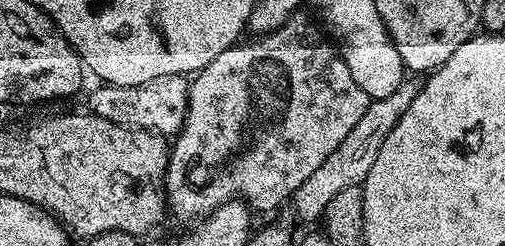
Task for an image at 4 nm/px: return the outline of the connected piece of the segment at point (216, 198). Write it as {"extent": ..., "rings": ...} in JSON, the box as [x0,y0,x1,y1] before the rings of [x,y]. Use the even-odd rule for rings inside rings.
{"extent":[164,18,370,221],"rings":[[[293,18],[278,30],[268,33],[267,36],[253,39],[251,41],[253,44],[241,43],[239,46],[222,50],[222,54],[218,54],[218,58],[214,58],[214,62],[210,62],[205,68],[201,68],[199,72],[195,73],[188,90],[188,113],[184,115],[184,125],[180,127],[180,131],[174,137],[168,158],[168,172],[164,176],[166,208],[169,213],[173,212],[178,219],[199,221],[229,200],[239,200],[257,213],[259,213],[258,211],[274,211],[283,200],[284,203],[291,201],[298,186],[302,186],[302,182],[306,182],[306,178],[310,178],[310,174],[314,174],[314,170],[318,170],[318,166],[322,166],[322,162],[326,162],[326,158],[330,158],[330,154],[334,154],[334,150],[338,150],[338,146],[342,146],[342,138],[346,138],[346,134],[350,134],[350,130],[354,130],[358,118],[362,118],[362,114],[366,114],[366,106],[370,101],[366,90],[362,90],[362,86],[358,86],[358,82],[354,82],[353,76],[350,75],[350,66],[346,66],[343,56],[329,43],[323,31],[320,33],[314,25],[307,24],[306,21],[300,19]],[[187,184],[192,188],[197,188],[200,192],[180,192],[180,188],[186,187]]]}

